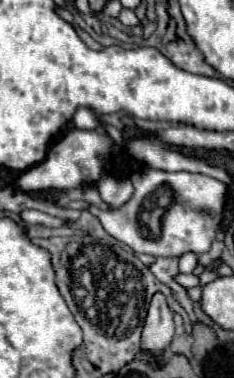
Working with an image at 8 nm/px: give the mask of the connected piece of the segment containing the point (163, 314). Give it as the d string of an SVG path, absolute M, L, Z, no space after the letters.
M158 291L152 295L148 313L144 319L144 329L142 329L142 349L152 351L154 355L164 353L170 347L174 333L174 321L172 321L172 311L166 303L166 297Z

